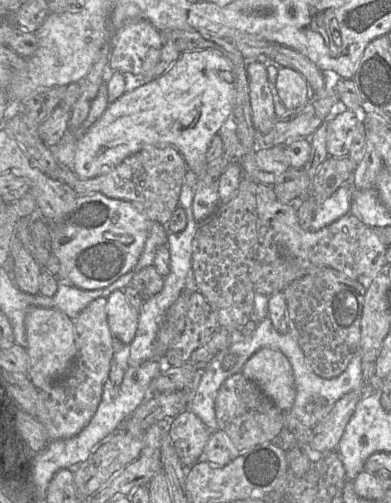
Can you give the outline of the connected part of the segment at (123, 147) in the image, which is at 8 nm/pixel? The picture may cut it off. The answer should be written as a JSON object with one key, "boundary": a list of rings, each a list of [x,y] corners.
{"boundary":[[[204,49],[204,50],[194,50],[194,51],[188,51],[188,52],[184,52],[180,55],[180,57],[178,58],[178,60],[160,77],[154,79],[154,80],[150,80],[150,81],[144,81],[144,80],[135,80],[131,82],[130,87],[128,88],[128,90],[117,100],[115,100],[112,103],[109,103],[106,110],[103,112],[103,114],[101,115],[101,117],[87,130],[87,132],[77,141],[76,143],[76,147],[75,147],[75,155],[74,155],[74,163],[73,163],[73,171],[74,173],[80,178],[80,179],[89,179],[89,178],[93,178],[96,177],[98,175],[104,174],[106,172],[108,172],[109,170],[111,170],[112,168],[114,168],[115,166],[117,166],[119,163],[121,163],[125,158],[131,156],[132,154],[140,151],[141,149],[143,149],[146,146],[150,146],[150,145],[171,145],[173,147],[175,147],[184,157],[185,162],[187,164],[188,167],[188,172],[186,174],[186,183],[190,183],[192,184],[193,188],[194,188],[194,197],[193,197],[193,216],[194,219],[200,223],[200,222],[206,222],[208,221],[208,219],[212,216],[212,214],[216,211],[216,209],[218,208],[219,204],[220,204],[220,199],[219,199],[219,188],[218,188],[218,181],[215,181],[211,176],[208,175],[207,173],[207,151],[211,145],[211,140],[213,139],[213,136],[215,134],[217,134],[219,132],[219,130],[224,126],[224,124],[226,123],[227,119],[229,118],[229,116],[231,115],[233,109],[234,109],[234,103],[235,103],[235,82],[227,82],[223,79],[221,79],[221,77],[219,76],[219,73],[222,71],[229,71],[232,73],[233,77],[234,77],[234,72],[233,72],[233,66],[231,64],[231,62],[219,51],[215,50],[215,49]]]}

